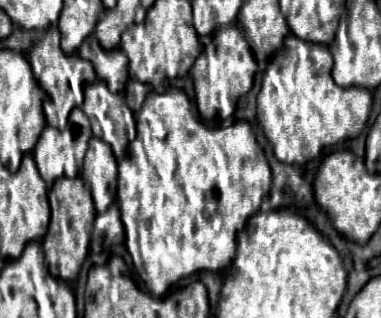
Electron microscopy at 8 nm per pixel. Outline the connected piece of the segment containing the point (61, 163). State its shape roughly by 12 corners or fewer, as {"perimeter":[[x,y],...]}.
{"perimeter":[[45,127],[33,151],[51,187],[64,176],[67,158],[55,145],[59,129]]}

